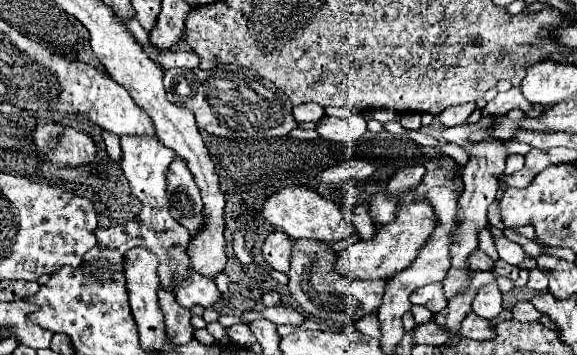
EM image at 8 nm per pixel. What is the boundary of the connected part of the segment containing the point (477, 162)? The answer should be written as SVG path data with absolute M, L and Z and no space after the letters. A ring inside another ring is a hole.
M480 120L474 126L462 124L462 126L452 126L452 128L444 128L442 138L446 142L456 142L460 144L466 152L470 152L470 162L464 166L462 172L462 180L464 180L464 192L462 198L458 200L458 214L456 214L456 228L454 228L454 240L450 246L450 270L448 276L442 280L442 288L444 288L444 298L452 300L458 294L464 294L470 286L470 254L478 248L478 234L488 228L488 220L486 220L486 208L496 200L496 192L498 192L498 184L496 184L496 176L504 170L504 162L506 162L506 144L496 144L496 140L484 140L484 144L468 144L468 136L476 130L476 128L486 128L486 124L490 124L492 120Z

